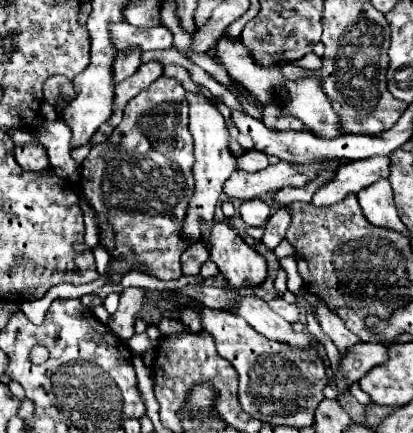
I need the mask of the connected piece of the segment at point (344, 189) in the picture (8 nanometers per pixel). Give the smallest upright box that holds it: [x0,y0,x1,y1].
[310,155,390,207]

